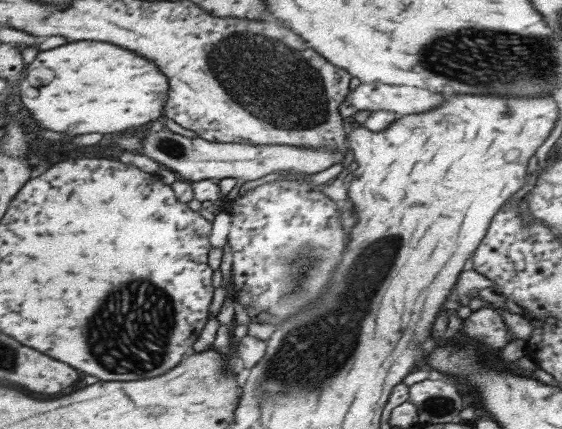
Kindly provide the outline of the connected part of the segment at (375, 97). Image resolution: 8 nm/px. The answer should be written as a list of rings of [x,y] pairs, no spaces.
[[[361,84],[349,93],[339,108],[342,118],[349,118],[359,110],[391,110],[403,116],[421,114],[439,108],[445,98],[415,86],[389,86],[389,84]]]

